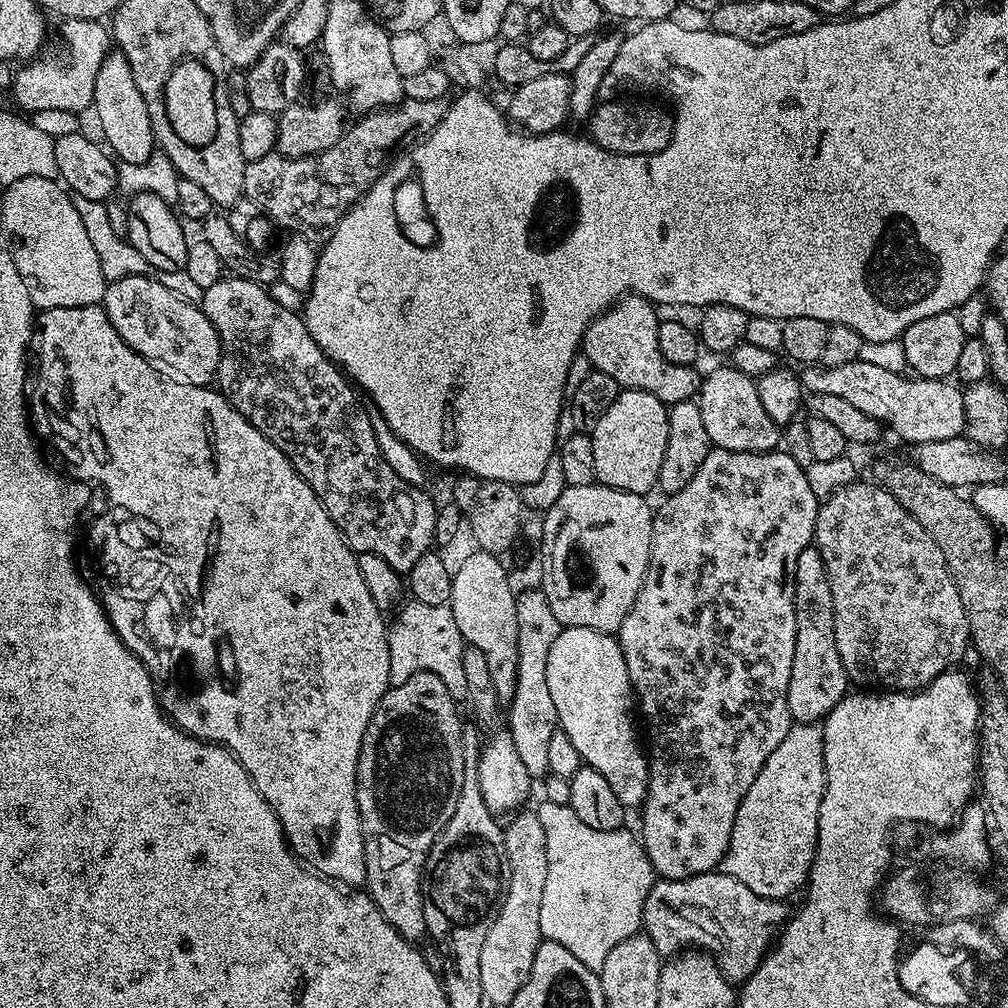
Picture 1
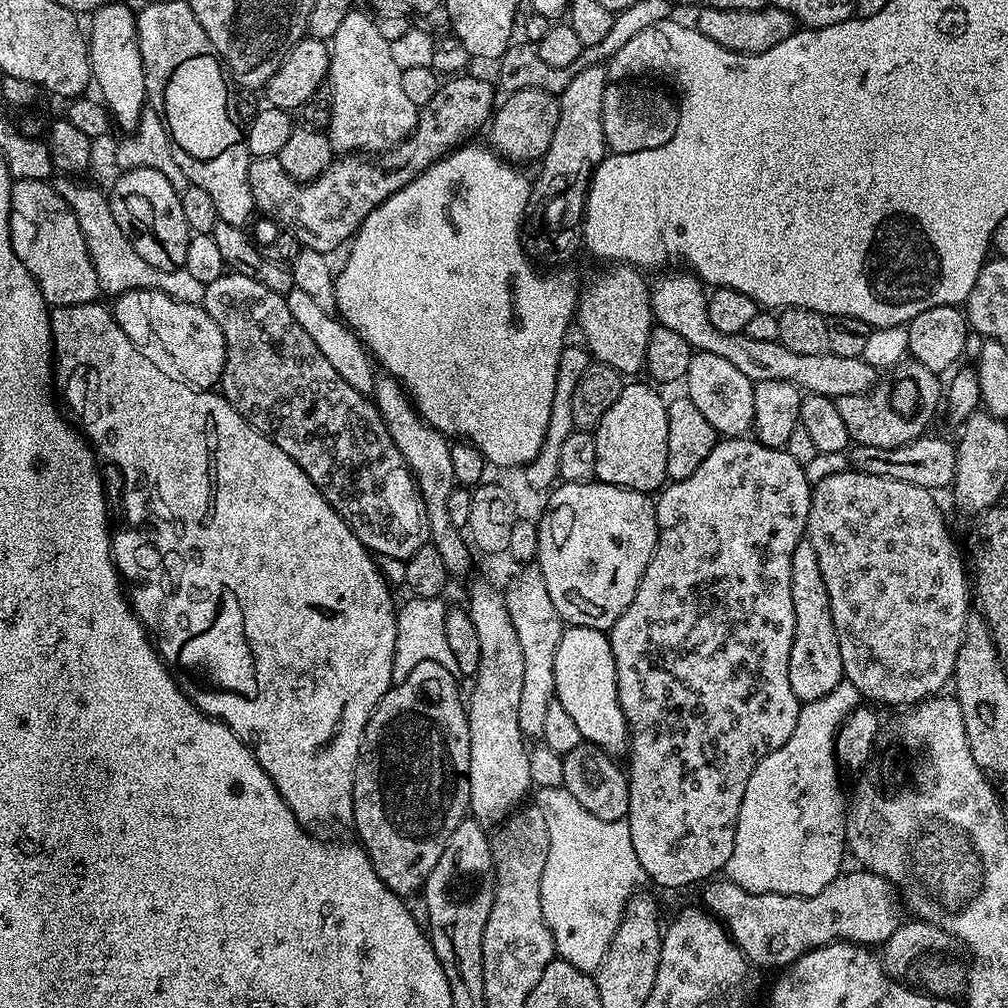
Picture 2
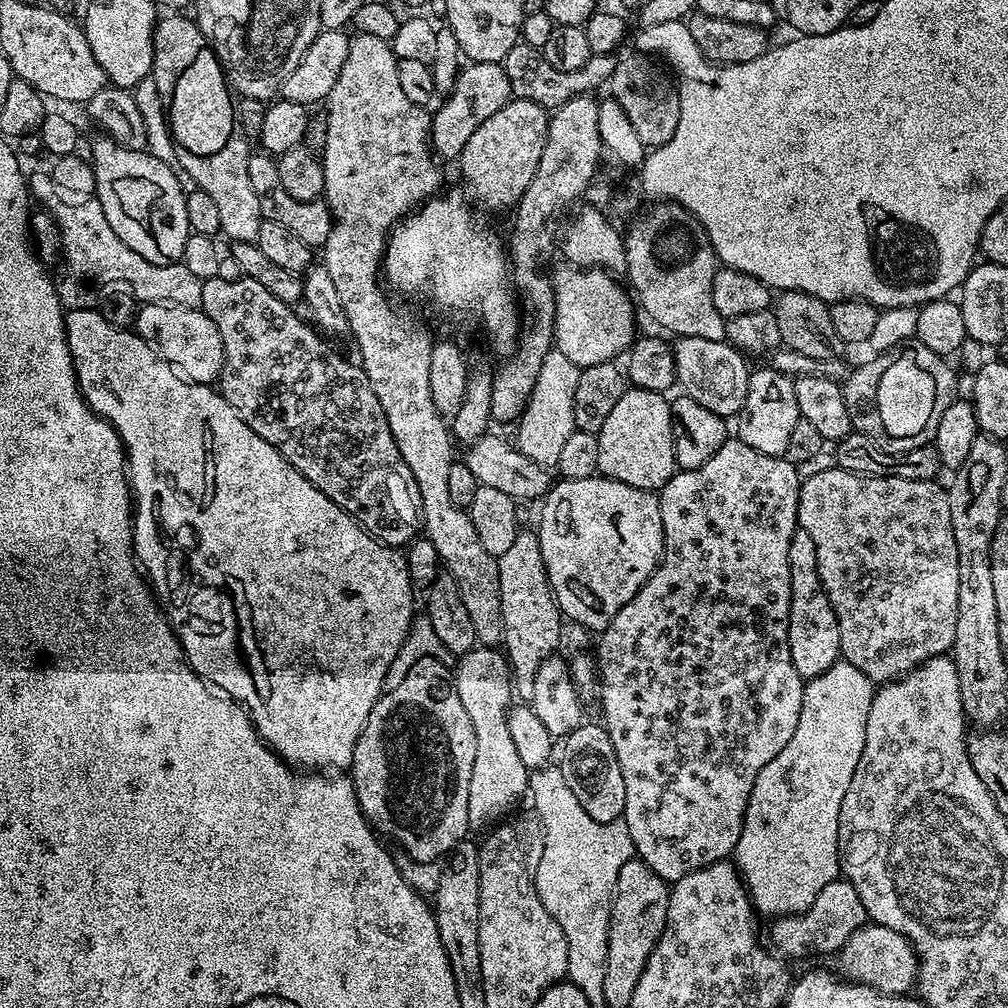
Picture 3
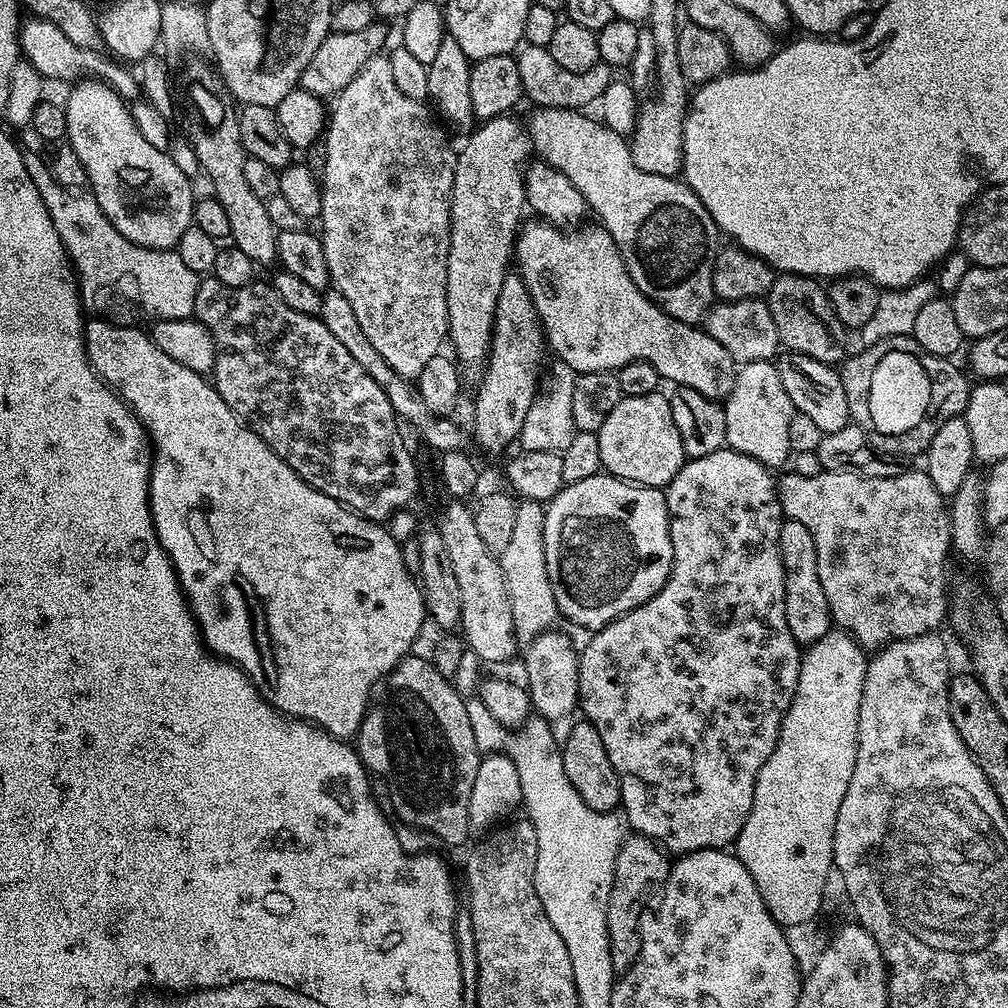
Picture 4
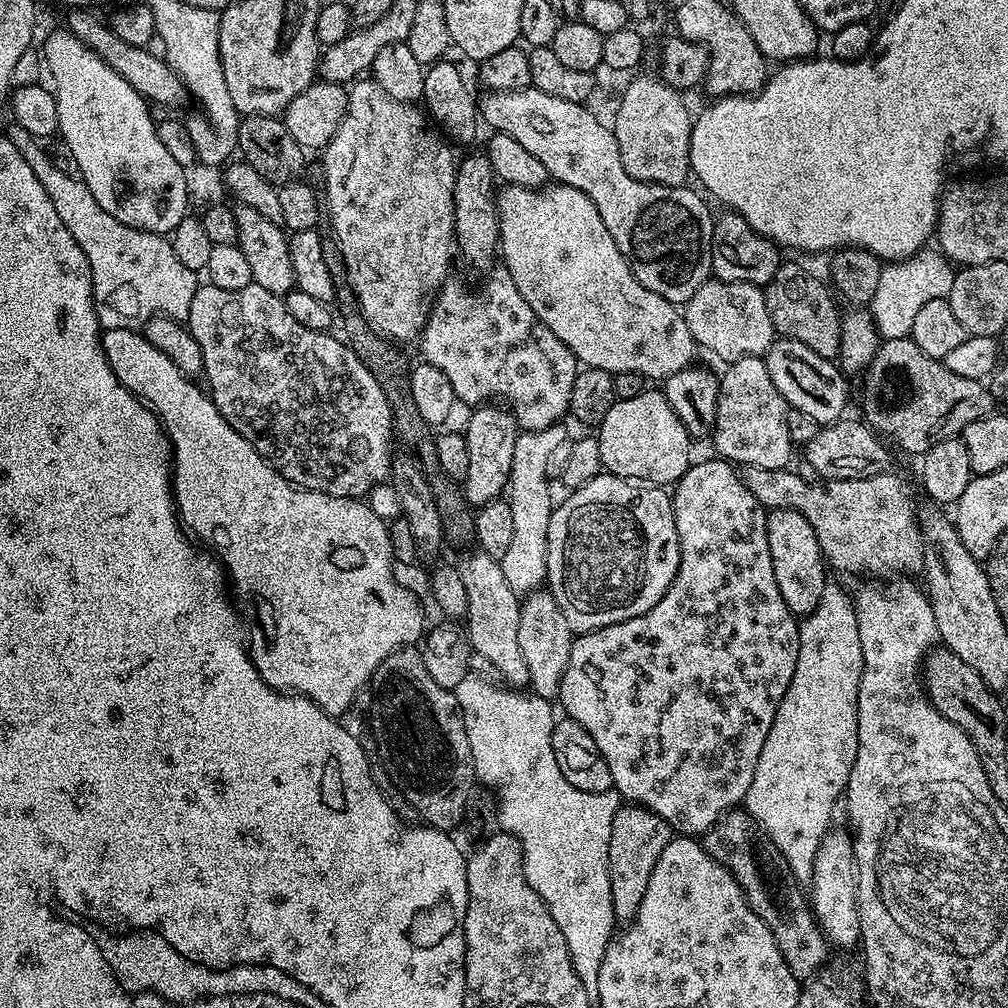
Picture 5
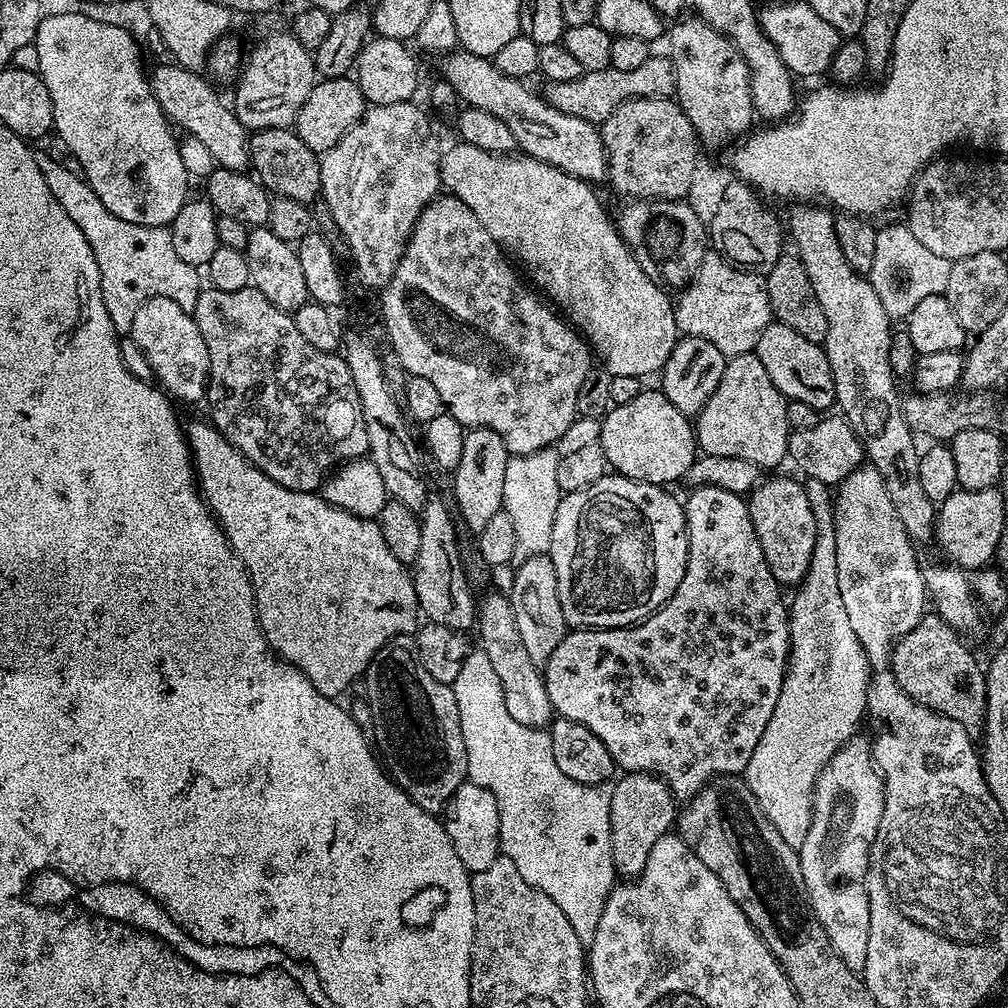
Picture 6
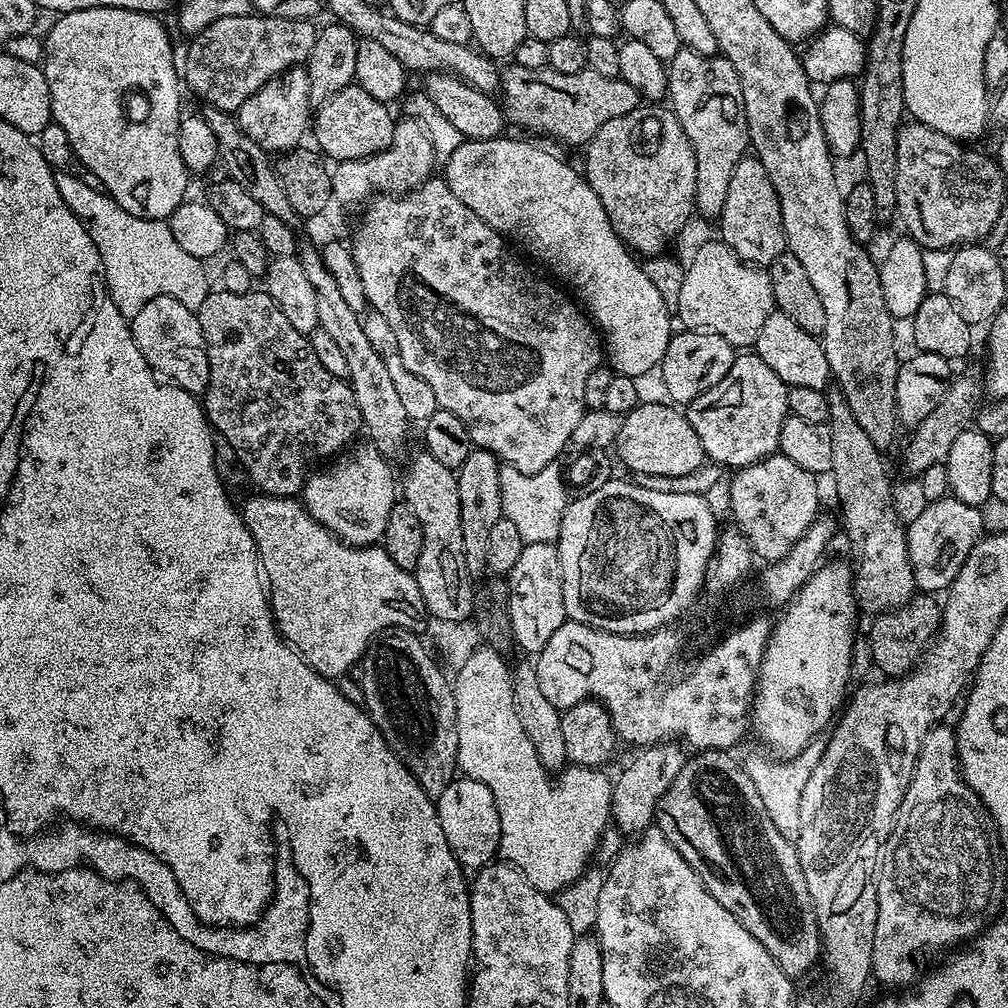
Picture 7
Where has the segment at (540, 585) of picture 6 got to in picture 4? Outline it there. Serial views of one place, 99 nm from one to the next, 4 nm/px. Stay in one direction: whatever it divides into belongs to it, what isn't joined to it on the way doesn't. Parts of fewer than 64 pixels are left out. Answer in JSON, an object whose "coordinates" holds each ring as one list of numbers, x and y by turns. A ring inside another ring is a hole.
{"coordinates":[[549,630,538,634,538,638,534,638,532,643,523,649,524,672,528,675,526,687,531,700,531,707,534,709,535,715,542,716,549,722,557,722,556,720,570,715,572,711,575,713,580,699,580,691,578,690,578,666,580,665,578,648,572,645,572,640,566,633,556,631]]}

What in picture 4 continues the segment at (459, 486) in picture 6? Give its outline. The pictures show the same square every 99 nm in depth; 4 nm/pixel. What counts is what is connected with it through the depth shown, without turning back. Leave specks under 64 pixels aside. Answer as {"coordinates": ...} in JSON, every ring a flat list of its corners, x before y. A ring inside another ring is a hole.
{"coordinates":[[509,274,498,294,492,346,488,349,484,374,475,389,476,405,472,408,472,432,482,451,504,452,508,444,515,445,519,441,522,422,526,422,526,410,530,410,538,395,536,383,540,380,544,352,546,356,544,327,530,298,530,290,518,274]]}

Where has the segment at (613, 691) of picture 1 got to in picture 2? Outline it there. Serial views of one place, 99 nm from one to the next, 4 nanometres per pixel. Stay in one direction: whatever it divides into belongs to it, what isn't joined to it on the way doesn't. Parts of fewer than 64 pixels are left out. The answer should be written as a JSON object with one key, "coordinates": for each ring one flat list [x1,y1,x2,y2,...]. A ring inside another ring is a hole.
{"coordinates":[[565,627,554,654,555,701,578,725,581,741,598,746,613,758,628,751,628,723,618,702,618,678,612,642,607,631,598,628]]}

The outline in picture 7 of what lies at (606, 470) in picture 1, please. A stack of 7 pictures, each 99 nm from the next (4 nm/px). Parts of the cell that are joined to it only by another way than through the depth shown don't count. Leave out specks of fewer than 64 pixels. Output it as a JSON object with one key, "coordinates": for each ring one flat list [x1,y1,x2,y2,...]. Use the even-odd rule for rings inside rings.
{"coordinates":[[641,402,620,421,620,433,614,448,620,451,620,460,629,468,629,473,681,476,690,474,690,470,698,470,705,463,702,442,694,426,690,426,687,415,671,403,663,403]]}

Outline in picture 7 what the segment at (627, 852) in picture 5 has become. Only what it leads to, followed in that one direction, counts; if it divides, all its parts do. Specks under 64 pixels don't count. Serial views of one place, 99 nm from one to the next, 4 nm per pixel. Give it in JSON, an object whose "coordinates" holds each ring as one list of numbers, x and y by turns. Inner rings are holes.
{"coordinates":[[664,741,643,747,634,760,613,781,611,819,628,838,639,837,653,827,656,809,666,790,672,788,686,764,687,751,679,741]]}

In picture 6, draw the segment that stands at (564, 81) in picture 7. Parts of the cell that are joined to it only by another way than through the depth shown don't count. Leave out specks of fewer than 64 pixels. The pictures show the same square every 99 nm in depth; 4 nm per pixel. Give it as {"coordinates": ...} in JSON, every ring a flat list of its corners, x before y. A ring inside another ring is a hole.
{"coordinates":[[650,54,646,58,646,62,642,62,642,66,638,66,638,70,618,70,609,66,597,72,585,72,583,76,570,82,550,80,543,86,545,87,542,88,543,98,550,106,554,106,554,110,562,110,562,114,572,114,574,118,582,118,586,122,600,126,603,125,606,118,610,118,610,114,614,114,614,110,618,110,618,106,622,106,622,102,627,100,637,100,638,98,666,100,675,97,676,70,667,55,656,56,656,54]]}

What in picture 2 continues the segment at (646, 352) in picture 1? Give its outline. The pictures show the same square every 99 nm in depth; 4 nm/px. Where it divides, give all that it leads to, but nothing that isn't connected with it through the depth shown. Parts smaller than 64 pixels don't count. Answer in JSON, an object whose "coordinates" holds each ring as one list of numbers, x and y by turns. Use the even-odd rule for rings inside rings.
{"coordinates":[[613,263,609,272,601,274,597,280,588,284,588,289,581,291,576,306,575,323,580,324,580,332,584,335,582,341,589,357,595,363,605,364,618,370,625,377,632,378,636,371,644,368,646,358,646,342,650,342,650,334,654,327,652,314,652,289,649,281,644,281,645,273,641,269,633,268,631,264]]}

